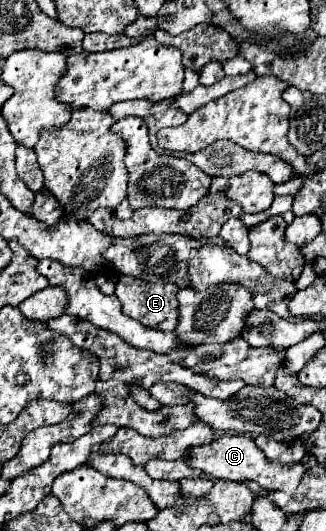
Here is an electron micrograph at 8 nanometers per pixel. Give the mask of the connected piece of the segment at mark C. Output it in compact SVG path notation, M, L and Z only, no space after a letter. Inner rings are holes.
M224 435L208 447L194 447L184 455L184 459L204 471L210 479L228 479L228 481L256 481L264 491L294 491L300 485L300 479L304 477L306 469L302 463L272 463L266 459L266 455L254 445L254 439L248 435Z

